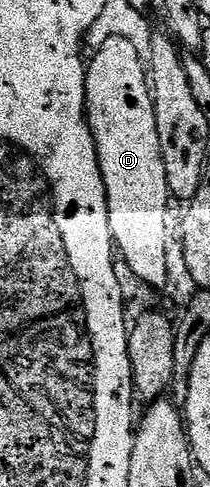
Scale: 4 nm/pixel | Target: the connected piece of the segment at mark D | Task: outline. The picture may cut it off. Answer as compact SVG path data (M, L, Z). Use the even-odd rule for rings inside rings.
M109 37L95 48L93 61L85 69L85 119L93 131L99 166L107 190L109 225L113 243L120 259L131 266L140 283L164 289L167 282L166 259L163 254L163 216L171 208L171 195L156 130L156 110L153 109L153 94L147 75L147 64L136 53L134 46L123 37Z

